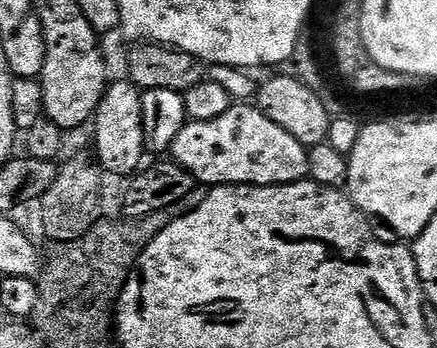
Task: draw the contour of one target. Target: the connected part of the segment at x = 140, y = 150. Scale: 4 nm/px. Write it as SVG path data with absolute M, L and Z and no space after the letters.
M129 80L110 83L97 106L93 117L93 150L97 152L95 158L98 165L107 174L127 178L134 175L144 163L142 160L147 151L143 136L141 95L142 91Z

